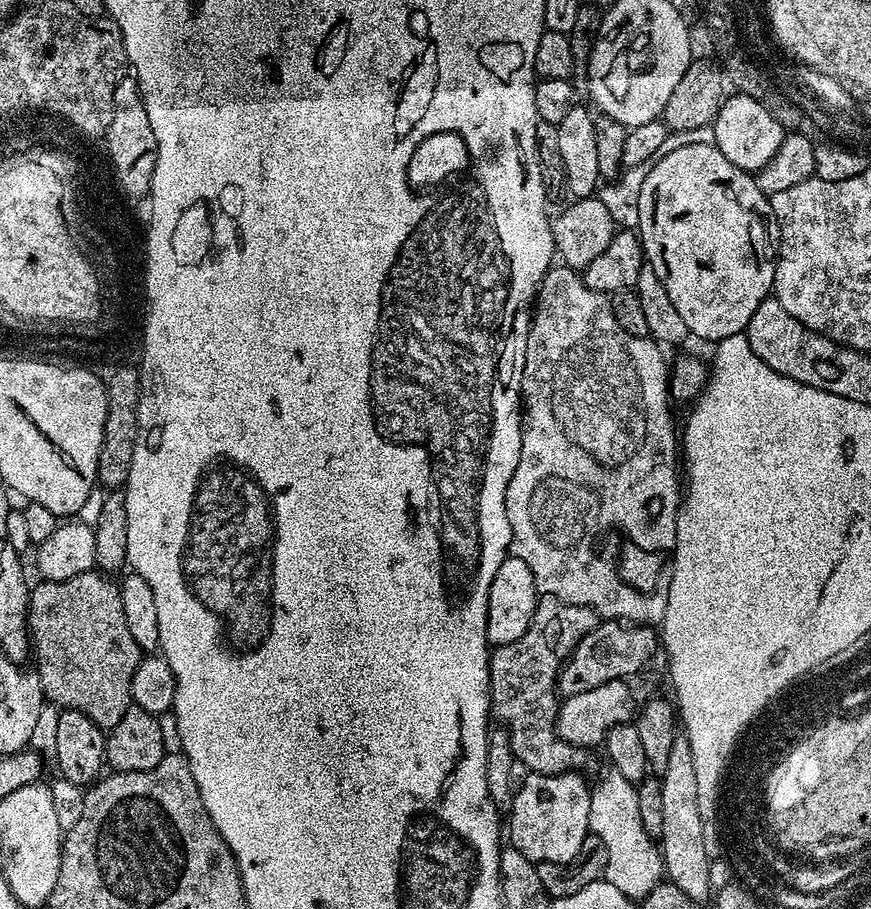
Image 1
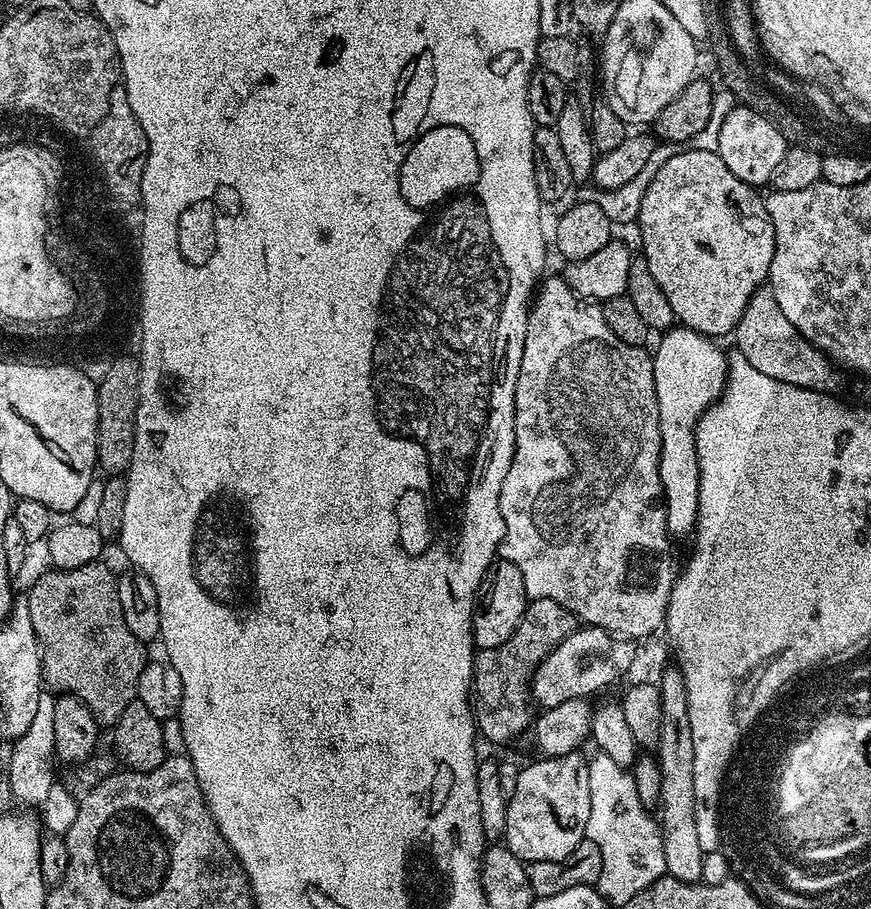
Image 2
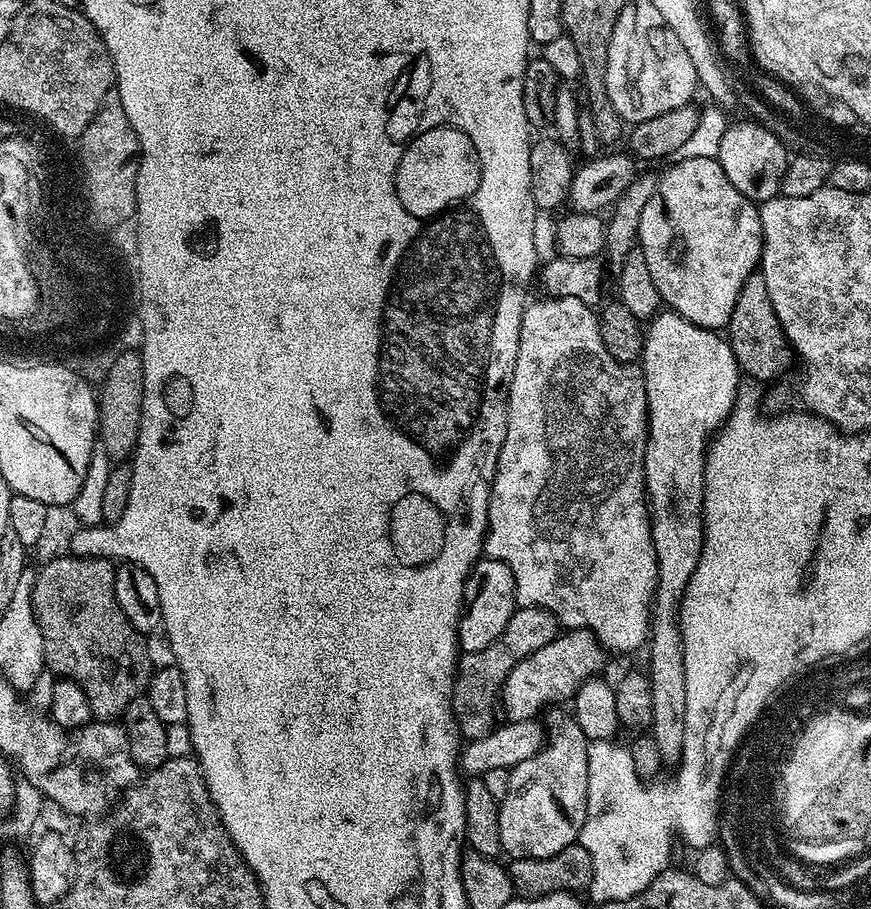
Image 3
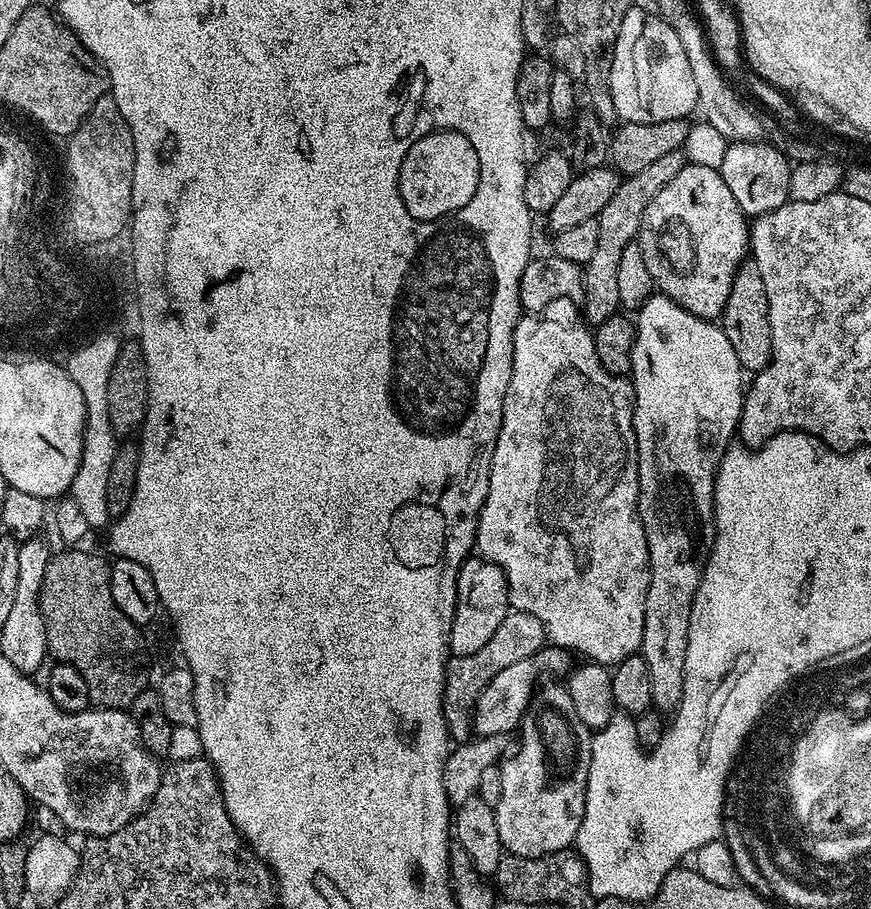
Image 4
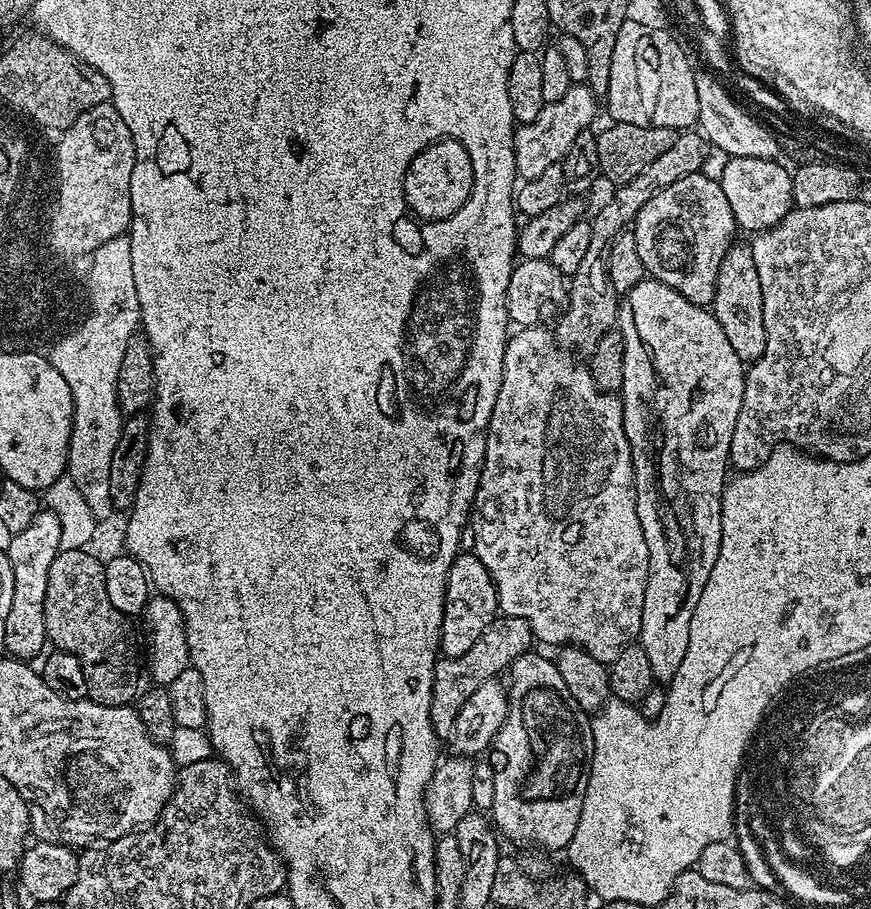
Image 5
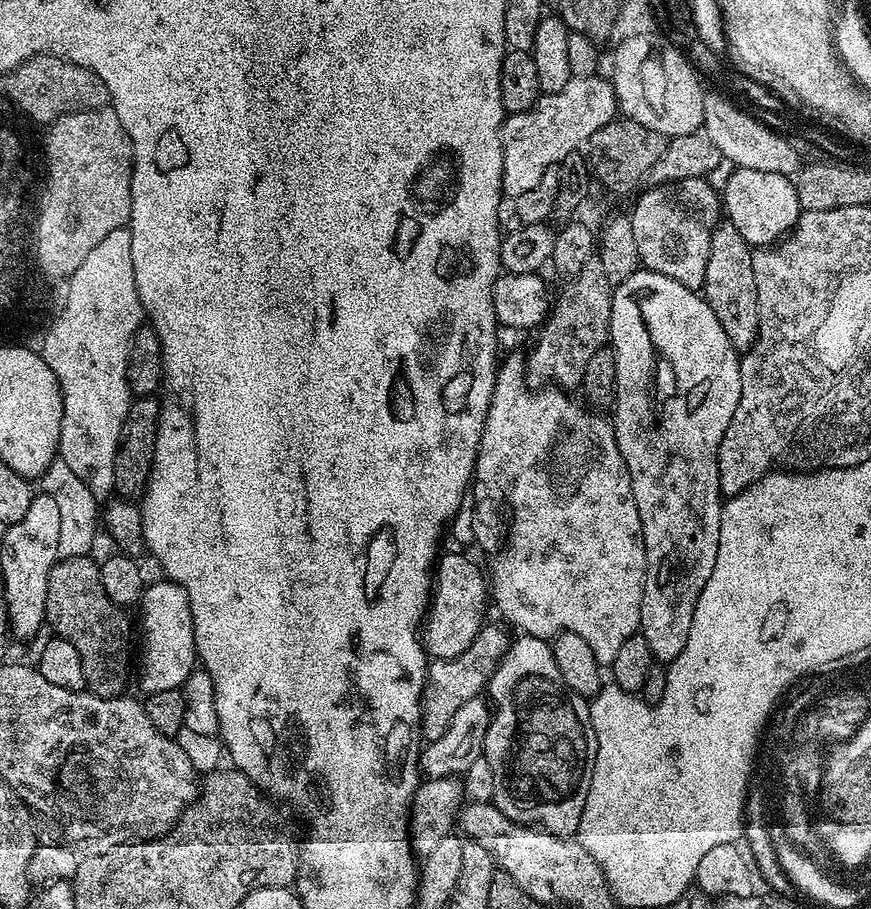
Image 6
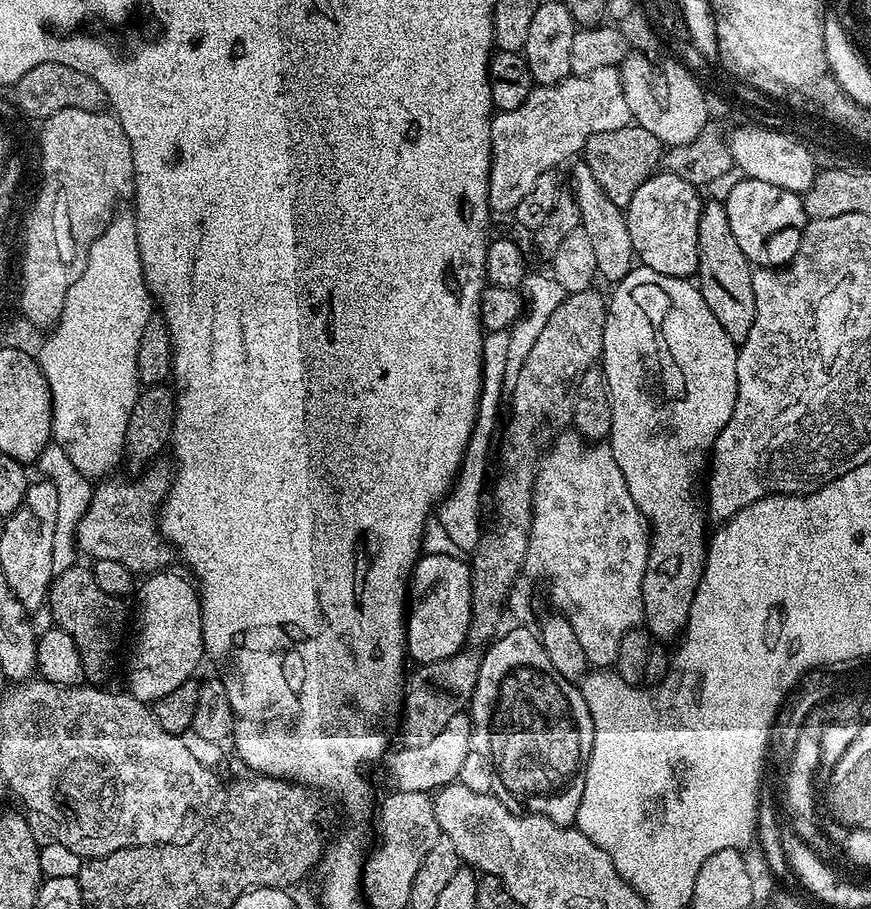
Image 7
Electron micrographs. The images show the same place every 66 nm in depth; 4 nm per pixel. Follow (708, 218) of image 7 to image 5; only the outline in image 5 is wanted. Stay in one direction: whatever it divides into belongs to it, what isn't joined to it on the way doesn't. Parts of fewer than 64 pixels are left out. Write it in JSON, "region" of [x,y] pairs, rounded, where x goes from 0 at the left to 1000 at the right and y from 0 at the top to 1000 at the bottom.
{"region":[[[843,266],[824,293],[822,322],[815,336],[817,347],[824,350],[824,359],[834,367],[843,389],[855,398],[869,396],[879,385],[879,359],[875,350],[875,328],[870,297],[866,297],[862,267]]]}

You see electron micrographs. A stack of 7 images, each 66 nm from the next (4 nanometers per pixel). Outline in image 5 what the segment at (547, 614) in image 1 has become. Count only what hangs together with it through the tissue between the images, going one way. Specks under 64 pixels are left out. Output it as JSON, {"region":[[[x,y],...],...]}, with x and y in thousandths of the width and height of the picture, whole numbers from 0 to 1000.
{"region":[[[574,675],[567,684],[563,684],[553,702],[549,702],[549,706],[544,706],[544,711],[535,715],[535,719],[502,725],[494,772],[494,790],[502,811],[513,811],[520,804],[526,781],[535,777],[535,768],[540,768],[540,763],[544,763],[544,759],[549,759],[553,750],[573,745],[573,739],[577,735],[579,738],[587,736],[588,729],[607,716],[612,712],[611,708],[613,701],[608,693],[608,684]]]}

